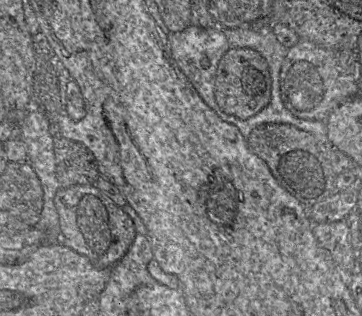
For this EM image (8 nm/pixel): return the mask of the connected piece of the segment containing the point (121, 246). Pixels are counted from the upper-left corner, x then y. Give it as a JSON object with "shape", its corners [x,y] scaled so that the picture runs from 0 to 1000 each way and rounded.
{"shape":[[[260,582],[166,592],[149,623],[169,725],[166,766],[246,816],[268,848],[309,848],[354,794],[376,728],[365,693]]]}

